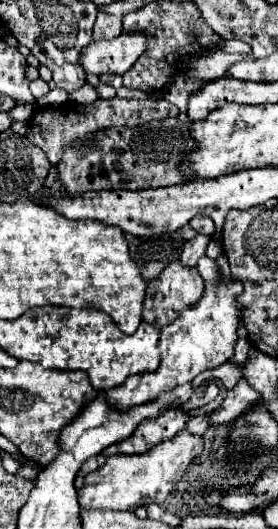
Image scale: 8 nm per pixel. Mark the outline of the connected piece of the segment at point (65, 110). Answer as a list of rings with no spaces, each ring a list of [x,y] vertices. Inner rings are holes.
[[[112,98],[112,100],[98,100],[94,102],[92,106],[74,106],[74,104],[66,104],[66,106],[52,106],[52,108],[40,108],[32,120],[30,120],[30,130],[28,130],[28,138],[32,140],[32,144],[36,144],[38,148],[42,148],[48,156],[48,160],[56,166],[58,160],[62,158],[62,148],[76,140],[76,138],[82,138],[82,140],[90,140],[90,136],[100,130],[100,128],[108,128],[108,126],[138,126],[138,122],[132,118],[134,110],[144,110],[144,112],[150,112],[150,110],[158,110],[154,112],[154,118],[148,118],[146,122],[150,120],[158,120],[158,118],[166,118],[166,116],[178,116],[178,108],[172,106],[170,102],[166,100],[150,100],[150,98],[144,98],[144,100],[126,100],[126,98]]]

